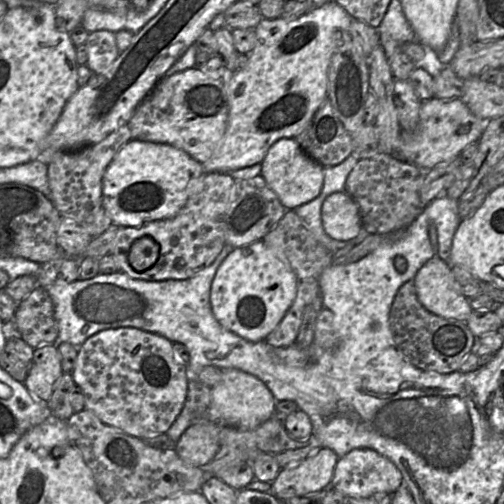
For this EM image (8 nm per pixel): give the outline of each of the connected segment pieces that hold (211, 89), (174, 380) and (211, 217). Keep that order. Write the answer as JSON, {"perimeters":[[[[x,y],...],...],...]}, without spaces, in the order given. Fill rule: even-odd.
{"perimeters":[[[[195,67],[162,78],[127,123],[131,140],[169,144],[204,163],[222,139],[228,120],[227,79],[216,79]]],[[[135,327],[104,329],[87,338],[78,347],[71,374],[83,391],[86,409],[102,422],[141,439],[165,433],[187,398],[187,364],[176,358],[173,342]]],[[[206,173],[203,188],[191,196],[173,217],[147,222],[139,227],[119,227],[110,253],[116,260],[119,272],[134,279],[147,281],[184,280],[208,267],[219,255],[225,242],[226,215],[235,199],[235,180],[229,173]],[[152,237],[160,246],[159,258],[147,270],[135,270],[129,261],[129,252],[135,240]]]]}

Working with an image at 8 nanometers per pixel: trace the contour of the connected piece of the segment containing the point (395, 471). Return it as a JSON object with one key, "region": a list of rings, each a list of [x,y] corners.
{"region":[[[357,448],[338,459],[330,486],[348,496],[371,498],[378,492],[393,494],[402,483],[402,474],[392,461],[372,449]]]}

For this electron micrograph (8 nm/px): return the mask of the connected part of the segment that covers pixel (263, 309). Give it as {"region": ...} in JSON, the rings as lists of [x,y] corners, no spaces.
{"region":[[[263,241],[235,248],[218,267],[210,288],[216,320],[227,330],[251,341],[265,340],[291,306],[299,280],[287,263]]]}

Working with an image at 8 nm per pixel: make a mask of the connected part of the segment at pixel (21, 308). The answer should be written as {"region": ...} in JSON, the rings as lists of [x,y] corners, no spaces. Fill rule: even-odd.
{"region":[[[43,287],[34,289],[18,304],[13,332],[33,348],[43,344],[57,344],[59,328],[54,304]]]}

